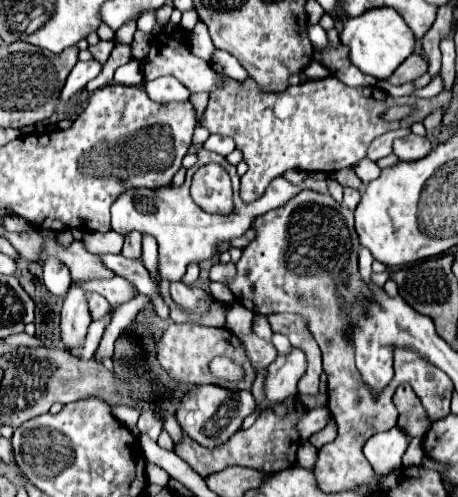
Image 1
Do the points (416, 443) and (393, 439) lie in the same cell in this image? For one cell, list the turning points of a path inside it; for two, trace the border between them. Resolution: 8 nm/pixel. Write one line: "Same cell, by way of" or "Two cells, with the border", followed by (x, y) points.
Two cells, with the border (403, 467), (402, 457), (404, 456), (404, 453), (406, 452), (411, 439)

